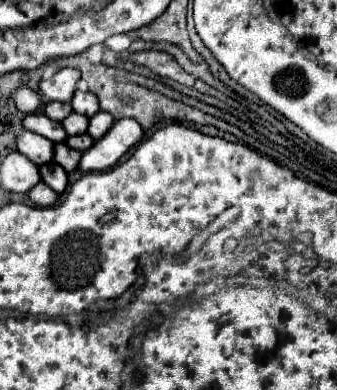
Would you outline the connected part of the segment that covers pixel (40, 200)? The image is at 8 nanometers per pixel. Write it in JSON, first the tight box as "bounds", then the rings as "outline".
{"bounds":[29,182,59,206],"outline":[[[39,182],[35,188],[29,190],[29,198],[37,204],[37,206],[53,206],[59,198],[59,194],[55,194],[45,182]]]}

